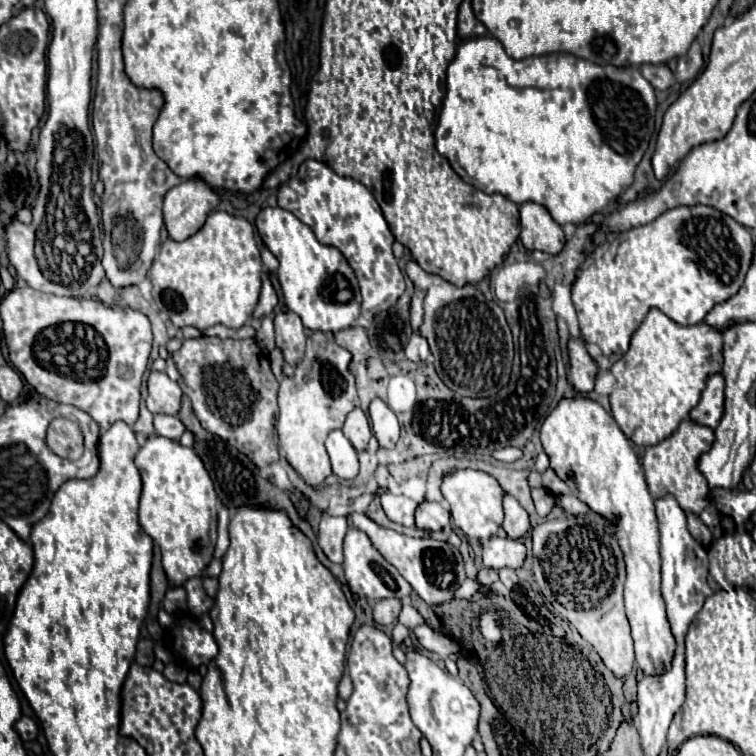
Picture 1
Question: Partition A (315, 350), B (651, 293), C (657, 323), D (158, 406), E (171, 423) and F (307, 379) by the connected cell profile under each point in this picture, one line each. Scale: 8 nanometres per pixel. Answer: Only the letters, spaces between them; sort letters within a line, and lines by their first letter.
A F
B
C
D
E

